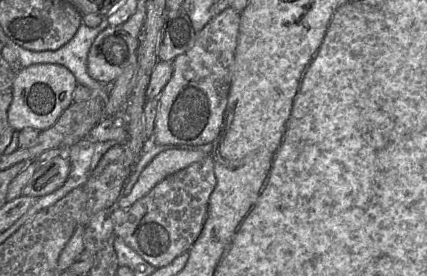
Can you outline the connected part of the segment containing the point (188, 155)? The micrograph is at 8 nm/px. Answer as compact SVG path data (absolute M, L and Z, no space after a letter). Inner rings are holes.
M169 149L157 154L144 168L128 195L121 196L116 207L127 208L148 194L166 177L204 159L209 154L200 150Z

